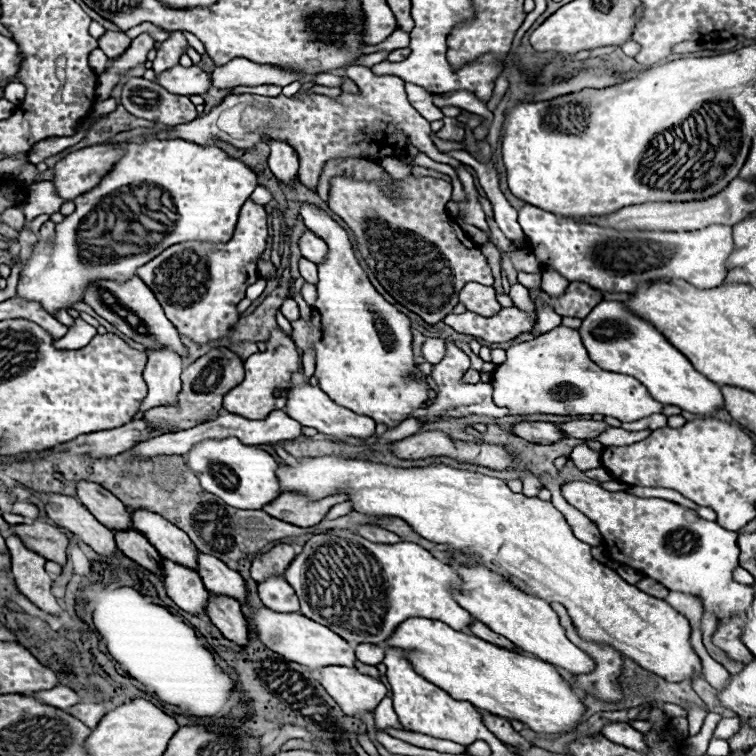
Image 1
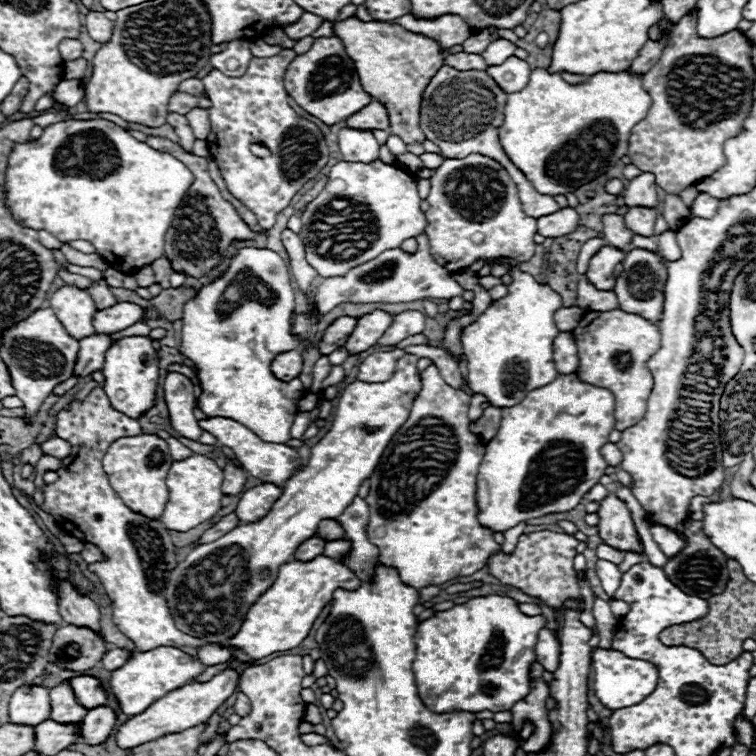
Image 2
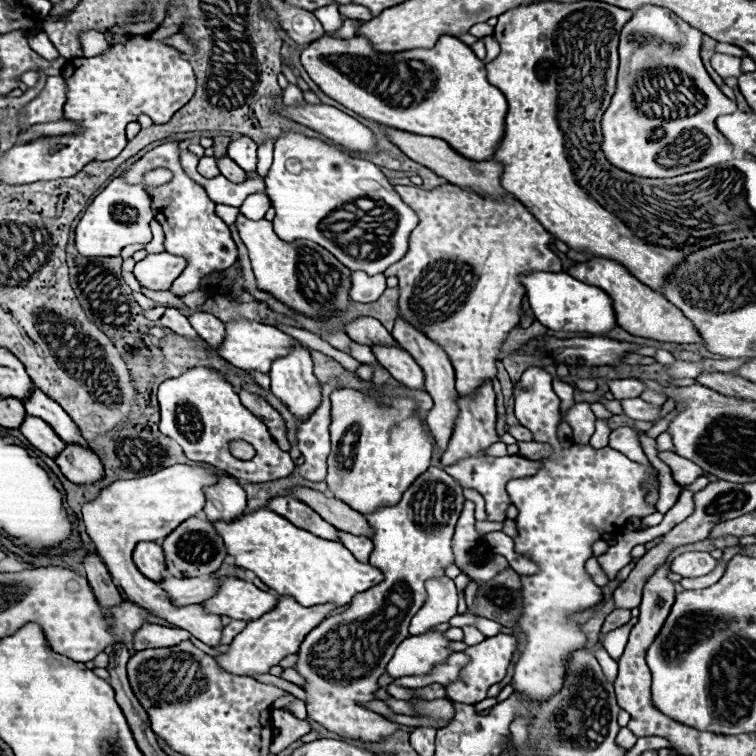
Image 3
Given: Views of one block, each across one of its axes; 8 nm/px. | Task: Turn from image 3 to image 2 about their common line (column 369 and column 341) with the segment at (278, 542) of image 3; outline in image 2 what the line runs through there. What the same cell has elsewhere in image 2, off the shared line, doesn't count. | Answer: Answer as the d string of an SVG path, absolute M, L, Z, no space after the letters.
M324 554L308 562L300 562L300 560L286 562L284 566L280 566L274 586L270 586L252 604L252 608L246 614L246 620L242 622L242 628L226 644L242 648L254 660L264 658L272 652L292 650L300 646L300 642L306 638L306 634L310 632L322 608L332 600L334 590L338 588L356 590L358 586L360 586L360 580L350 568L346 568L344 564Z

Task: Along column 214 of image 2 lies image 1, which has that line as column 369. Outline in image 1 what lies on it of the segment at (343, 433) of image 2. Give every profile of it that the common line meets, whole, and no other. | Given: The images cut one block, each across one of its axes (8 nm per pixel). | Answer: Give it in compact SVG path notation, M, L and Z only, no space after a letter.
M328 530L304 544L284 578L296 590L300 612L314 622L322 622L346 642L384 642L410 616L436 618L462 632L468 632L472 620L452 598L450 586L460 582L452 566L412 542L376 544L350 530Z

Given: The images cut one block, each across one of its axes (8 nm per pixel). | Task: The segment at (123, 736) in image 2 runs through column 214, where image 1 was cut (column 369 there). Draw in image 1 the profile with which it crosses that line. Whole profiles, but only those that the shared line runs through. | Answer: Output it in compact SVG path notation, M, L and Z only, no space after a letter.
M324 666L320 668L320 676L322 676L320 684L326 688L326 692L338 702L338 706L348 716L360 716L362 712L372 712L388 692L380 680L360 674L358 670L348 670L346 666Z

